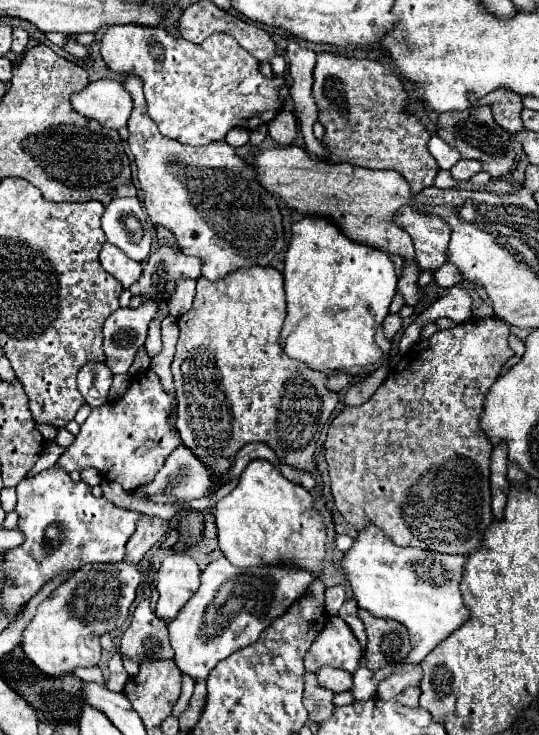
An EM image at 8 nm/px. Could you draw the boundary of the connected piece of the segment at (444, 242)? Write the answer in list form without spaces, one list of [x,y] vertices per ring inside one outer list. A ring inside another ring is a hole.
[[[402,206],[394,214],[394,222],[410,234],[420,270],[436,272],[446,262],[452,230],[440,216],[424,214],[414,206]]]

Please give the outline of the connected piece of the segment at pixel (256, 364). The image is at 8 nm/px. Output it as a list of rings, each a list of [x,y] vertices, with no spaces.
[[[254,266],[252,270],[238,270],[236,274],[228,274],[228,278],[224,278],[224,282],[208,282],[204,276],[198,280],[198,292],[194,298],[194,304],[190,308],[190,312],[178,319],[179,336],[176,342],[176,356],[172,362],[172,374],[174,374],[174,384],[176,384],[176,392],[178,392],[178,434],[182,438],[182,444],[188,446],[192,450],[192,454],[202,460],[204,466],[208,466],[208,470],[212,472],[212,476],[224,480],[228,476],[228,470],[234,464],[234,456],[238,454],[238,450],[250,442],[262,442],[266,446],[270,446],[274,450],[274,454],[278,456],[278,460],[282,464],[288,464],[292,468],[304,470],[308,474],[312,474],[312,478],[316,480],[316,488],[318,494],[324,498],[324,490],[322,490],[322,476],[318,472],[318,466],[314,462],[314,450],[316,450],[316,442],[318,436],[324,428],[324,424],[328,422],[330,414],[334,412],[334,408],[338,406],[338,394],[326,390],[326,376],[324,374],[316,374],[316,370],[308,370],[308,366],[304,366],[304,362],[296,362],[292,358],[288,358],[284,354],[284,350],[278,344],[278,334],[282,330],[286,318],[286,294],[284,294],[284,280],[282,274],[274,268],[262,268],[262,266]]]

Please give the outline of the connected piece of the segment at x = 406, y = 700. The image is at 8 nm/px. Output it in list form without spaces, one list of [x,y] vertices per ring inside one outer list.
[[[406,688],[402,694],[396,696],[396,700],[404,706],[418,706],[418,698],[420,698],[420,690],[418,688]]]

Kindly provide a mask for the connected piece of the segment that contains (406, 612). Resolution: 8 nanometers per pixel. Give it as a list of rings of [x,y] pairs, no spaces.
[[[368,526],[354,538],[354,546],[340,560],[340,566],[350,580],[358,608],[378,618],[392,618],[408,628],[412,652],[404,662],[422,662],[432,648],[470,618],[460,592],[464,562],[464,556],[400,548],[380,528]]]

